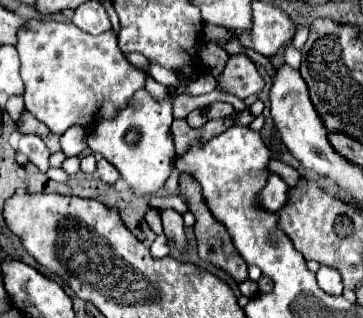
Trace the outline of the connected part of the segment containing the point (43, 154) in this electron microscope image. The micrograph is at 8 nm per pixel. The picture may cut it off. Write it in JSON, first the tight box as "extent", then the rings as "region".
{"extent":[17,135,51,173],"region":[[[21,135],[19,143],[17,143],[17,151],[23,153],[41,173],[45,173],[49,169],[51,153],[39,135]]]}

